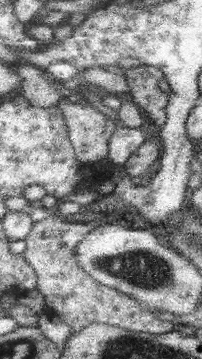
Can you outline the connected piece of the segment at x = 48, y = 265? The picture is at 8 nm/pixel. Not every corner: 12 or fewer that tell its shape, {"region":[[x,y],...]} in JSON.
{"region":[[59,211],[36,222],[23,256],[46,314],[174,332],[138,300],[100,284],[77,246],[98,226]]}

